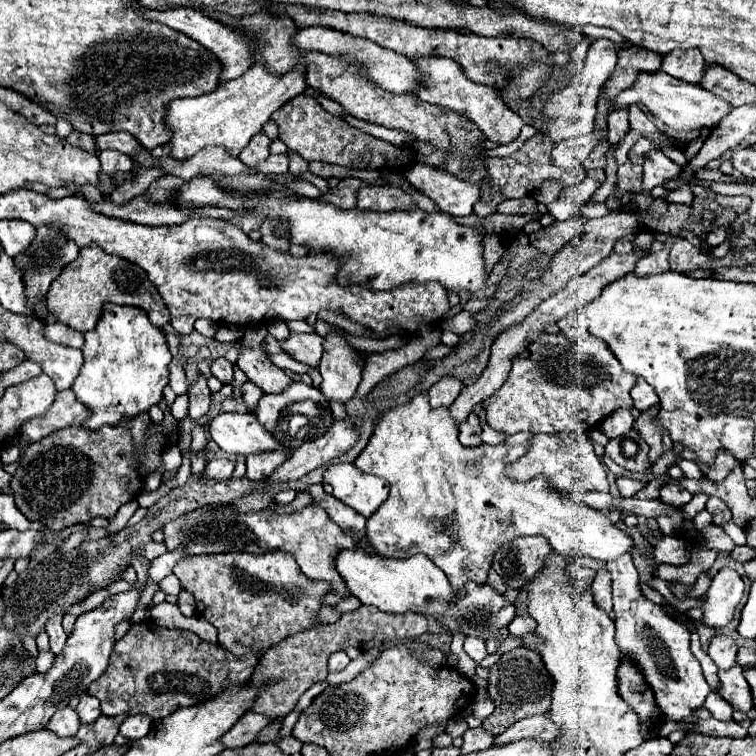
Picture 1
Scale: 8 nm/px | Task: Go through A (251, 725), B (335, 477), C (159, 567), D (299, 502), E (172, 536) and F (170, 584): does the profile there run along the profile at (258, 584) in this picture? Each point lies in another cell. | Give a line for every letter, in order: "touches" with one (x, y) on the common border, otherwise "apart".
A: apart
B: apart
C: touches (176, 563)
D: apart
E: touches (265, 552)
F: touches (179, 579)

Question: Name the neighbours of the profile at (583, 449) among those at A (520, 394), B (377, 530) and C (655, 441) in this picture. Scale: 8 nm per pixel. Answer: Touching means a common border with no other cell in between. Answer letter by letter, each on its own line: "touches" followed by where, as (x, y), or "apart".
A: touches (560, 433)
B: touches (534, 477)
C: apart

